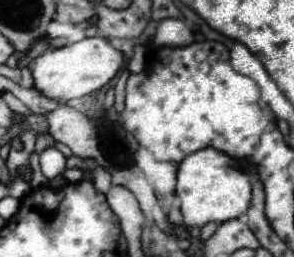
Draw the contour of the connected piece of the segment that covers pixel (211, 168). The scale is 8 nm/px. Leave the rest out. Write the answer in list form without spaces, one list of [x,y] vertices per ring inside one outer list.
[[[200,149],[196,153],[190,153],[178,167],[178,181],[176,181],[176,193],[182,201],[180,209],[184,215],[184,223],[188,227],[202,227],[208,221],[230,221],[238,219],[246,213],[252,197],[252,185],[250,175],[242,169],[238,169],[234,163],[236,159],[228,157],[222,151],[216,149]]]

